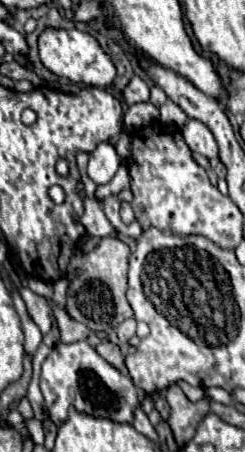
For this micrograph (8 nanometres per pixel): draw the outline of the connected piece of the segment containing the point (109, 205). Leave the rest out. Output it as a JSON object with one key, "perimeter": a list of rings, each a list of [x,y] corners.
{"perimeter":[[[111,194],[111,196],[103,198],[103,200],[101,200],[101,204],[103,204],[105,216],[109,218],[109,222],[111,222],[117,230],[125,232],[125,224],[123,224],[123,222],[121,222],[121,218],[119,218],[119,206],[121,206],[121,202],[117,200],[117,194]]]}

